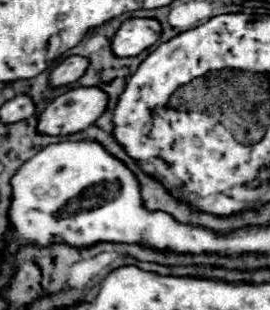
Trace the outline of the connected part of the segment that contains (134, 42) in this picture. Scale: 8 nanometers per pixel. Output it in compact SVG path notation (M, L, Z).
M127 19L111 41L113 53L119 57L139 55L161 37L161 23L157 19Z

